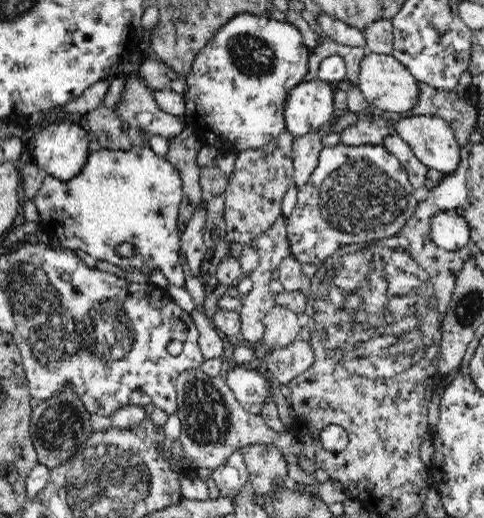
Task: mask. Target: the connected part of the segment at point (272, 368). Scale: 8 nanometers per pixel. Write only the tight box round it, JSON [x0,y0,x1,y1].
[263,338,314,385]

